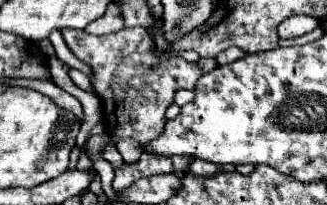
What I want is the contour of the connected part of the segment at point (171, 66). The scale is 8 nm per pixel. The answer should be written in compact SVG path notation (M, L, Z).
M124 28L108 36L92 36L84 30L62 30L70 52L92 68L92 92L100 98L104 114L104 130L92 134L86 142L86 156L102 158L104 146L122 138L134 138L142 146L164 132L164 112L174 102L174 94L182 88L194 90L204 74L198 62L188 62L180 56L160 60L154 52L154 42L144 28Z

